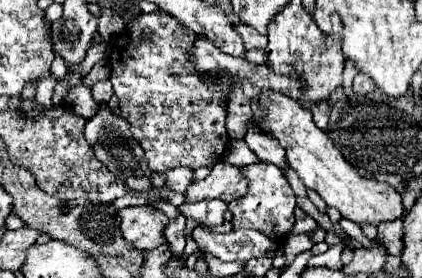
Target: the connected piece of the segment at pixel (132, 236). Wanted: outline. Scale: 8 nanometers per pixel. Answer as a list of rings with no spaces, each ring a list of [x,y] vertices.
[[[131,206],[131,208],[119,210],[117,214],[121,218],[121,234],[123,234],[123,238],[127,238],[127,242],[131,242],[135,248],[151,250],[151,248],[161,246],[165,242],[163,230],[169,224],[169,220],[161,210],[153,210],[151,206]]]

